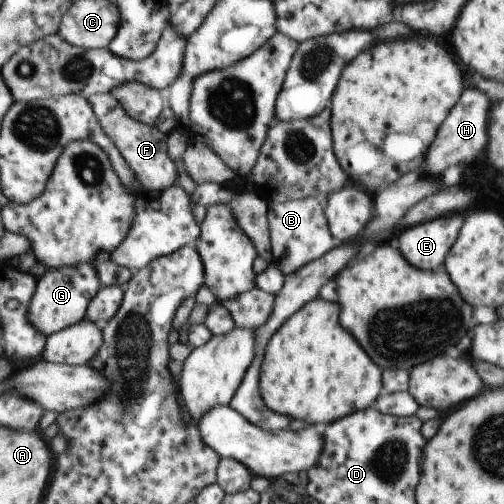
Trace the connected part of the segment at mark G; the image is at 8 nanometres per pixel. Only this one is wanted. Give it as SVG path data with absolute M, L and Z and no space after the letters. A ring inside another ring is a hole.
M92 263L55 269L49 267L46 274L37 282L28 308L28 320L44 336L50 336L69 326L74 326L84 319L88 304L98 294L101 287L102 284L98 280L98 274Z

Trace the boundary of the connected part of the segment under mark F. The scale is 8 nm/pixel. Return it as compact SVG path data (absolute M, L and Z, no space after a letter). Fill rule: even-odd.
M110 93L94 94L88 98L88 102L92 105L102 130L114 142L124 160L132 168L143 192L157 193L178 184L177 162L172 161L168 156L168 135L162 133L156 126L149 127L147 124L132 120Z

